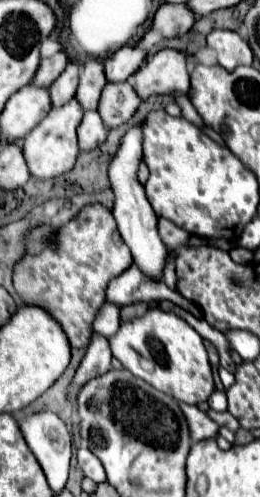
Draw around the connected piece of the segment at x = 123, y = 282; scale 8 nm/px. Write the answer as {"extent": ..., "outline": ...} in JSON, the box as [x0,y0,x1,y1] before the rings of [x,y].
{"extent":[107,265,203,319],"outline":[[[131,265],[119,277],[115,277],[107,287],[107,301],[119,303],[119,307],[125,307],[131,303],[151,303],[151,301],[161,301],[161,299],[169,299],[169,301],[181,305],[183,309],[187,309],[189,313],[193,313],[197,319],[203,319],[201,311],[195,303],[191,303],[185,297],[181,297],[179,293],[171,291],[165,283],[161,283],[161,281],[157,283],[157,281],[149,279],[135,265]]]}

